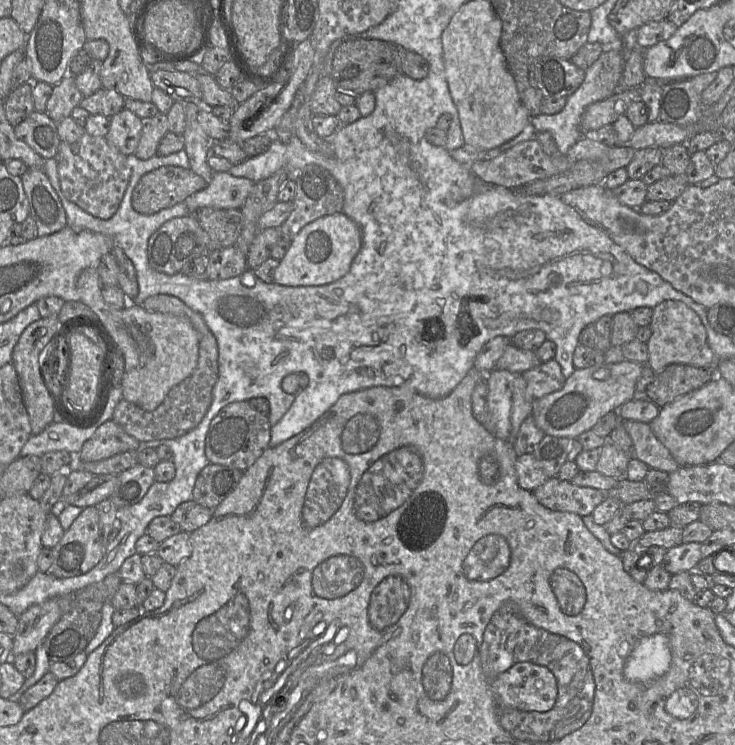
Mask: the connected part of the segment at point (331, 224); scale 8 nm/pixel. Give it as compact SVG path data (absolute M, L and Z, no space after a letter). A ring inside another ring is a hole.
M343 212L327 215L304 226L291 240L274 273L273 283L284 286L319 286L346 275L362 246L360 227Z

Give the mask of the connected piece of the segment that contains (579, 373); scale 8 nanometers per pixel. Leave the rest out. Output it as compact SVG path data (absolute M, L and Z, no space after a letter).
M626 359L619 363L605 362L587 368L575 368L560 390L533 400L532 416L536 425L547 435L576 440L581 433L591 430L602 416L609 412L617 412L622 404L634 398L636 381L641 375L642 368L643 364Z

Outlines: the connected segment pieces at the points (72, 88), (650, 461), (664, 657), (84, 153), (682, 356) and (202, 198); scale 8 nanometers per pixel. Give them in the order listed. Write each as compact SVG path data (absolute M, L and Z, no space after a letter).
M67 74L60 83L54 85L47 101L45 113L56 123L68 117L84 98L74 77L75 75Z
M622 420L622 426L633 442L636 459L647 464L649 468L667 473L672 473L680 467L669 450L654 435L649 423Z
M666 635L643 637L629 654L623 669L631 682L645 684L661 678L670 669L671 652Z
M84 132L75 142L60 141L56 160L61 190L68 200L101 219L109 219L117 212L131 177L127 155L111 146L105 137Z
M665 300L652 310L651 322L648 325L651 329L651 336L646 343L647 366L656 373L671 364L686 364L715 372L718 359L708 345L705 327L690 307L679 300Z
M214 172L208 186L189 196L184 202L190 214L201 208L240 209L255 182L235 177L229 172Z

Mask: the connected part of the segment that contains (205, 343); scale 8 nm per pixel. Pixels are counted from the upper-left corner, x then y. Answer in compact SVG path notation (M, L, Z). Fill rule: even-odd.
M156 294L146 298L141 305L149 312L167 313L188 319L196 329L199 339L199 356L195 370L174 386L155 410L144 410L125 399L120 400L115 406L111 420L140 443L145 443L181 437L200 424L210 407L213 388L218 379L219 351L217 340L202 315L193 311L179 298L168 294Z

